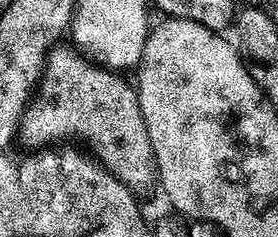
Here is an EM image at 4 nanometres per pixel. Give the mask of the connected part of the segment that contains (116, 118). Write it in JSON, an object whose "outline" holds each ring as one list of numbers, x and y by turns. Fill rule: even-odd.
{"outline":[[62,49,52,53,45,67,41,93,23,115,21,138,31,148,46,147,60,140,88,138,94,155,112,173,118,175,124,185,138,188,137,186,145,185,150,178,152,181,157,174,155,157,149,144,145,120,141,116,136,89,132,85,130,87,118,73,87,61,82,53,74,49]]}

